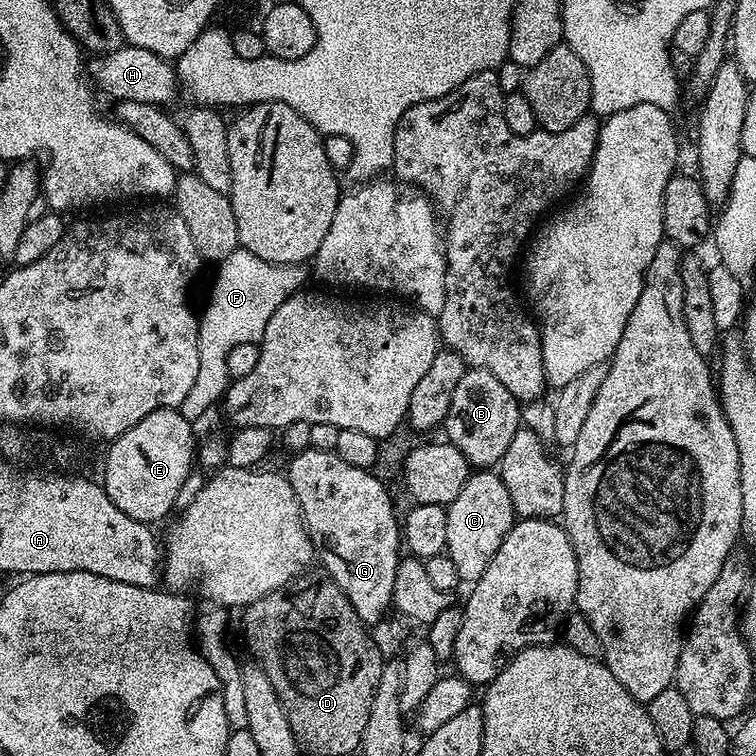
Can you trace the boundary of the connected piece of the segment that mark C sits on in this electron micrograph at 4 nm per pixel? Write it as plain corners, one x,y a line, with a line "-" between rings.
476,470
469,475
467,482
458,490
458,498
447,504
446,546
444,552
454,562
461,581
474,582
482,578
490,558
498,554
498,546
516,523
518,517
510,502
510,494
502,482
499,471

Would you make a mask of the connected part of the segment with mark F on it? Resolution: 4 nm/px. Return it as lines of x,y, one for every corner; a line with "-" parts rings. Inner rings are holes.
236,248
224,260
219,261
216,272
216,281
212,284
212,293
208,296
208,305
204,312
199,313
200,323
204,328
224,328
228,336
236,336
236,340
245,340
251,344
256,343
252,336
261,340
264,335
260,328
266,330
270,318
274,318
274,310
286,302
286,298
295,296
297,292
305,287
304,279
310,276
309,269
303,264
275,264
274,262
262,262
258,254
250,254
244,248

